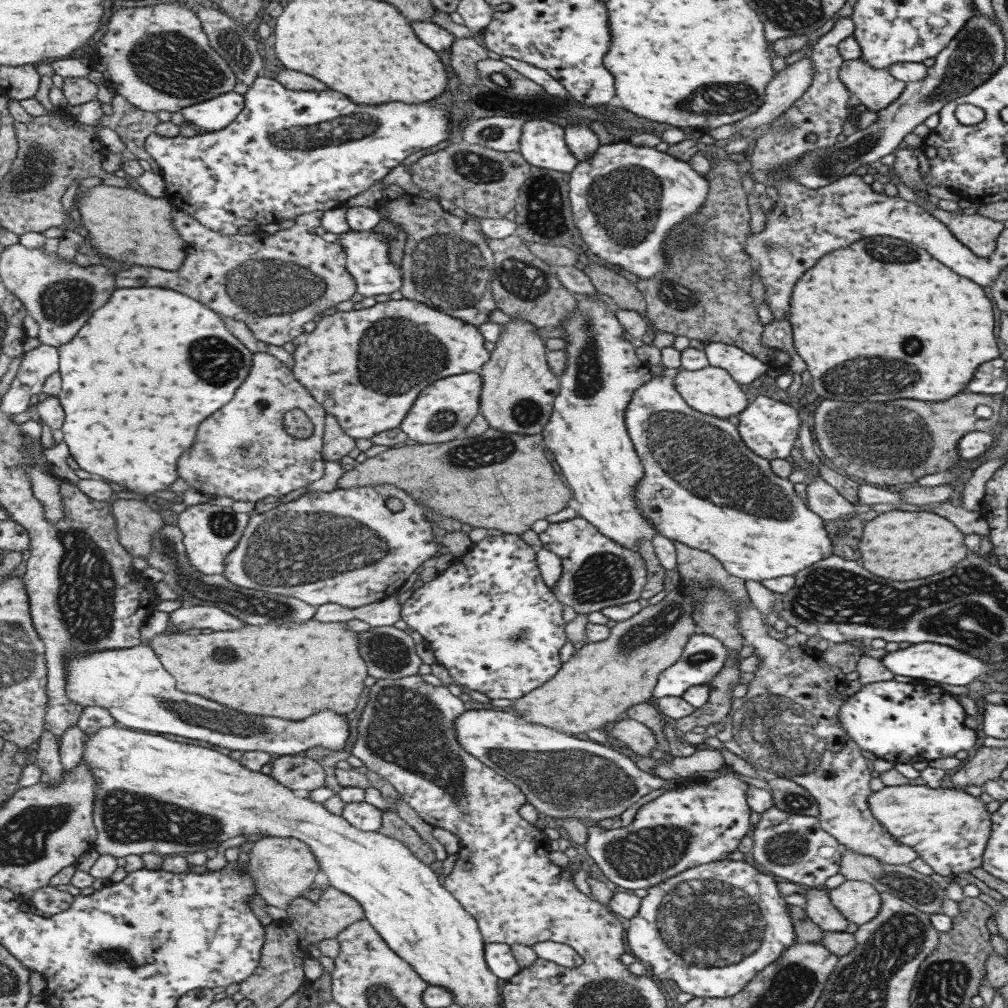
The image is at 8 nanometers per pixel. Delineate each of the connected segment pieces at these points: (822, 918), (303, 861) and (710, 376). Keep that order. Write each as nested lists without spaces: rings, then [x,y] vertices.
[[[808,887],[804,892],[803,912],[823,931],[841,932],[849,922],[830,903],[828,889]]]
[[[263,837],[247,841],[247,853],[246,870],[254,882],[256,894],[275,908],[287,908],[294,898],[307,892],[319,869],[309,846],[289,837]]]
[[[709,365],[699,370],[683,370],[678,368],[672,383],[689,408],[709,416],[727,419],[729,416],[739,415],[749,404],[747,403],[749,400],[745,397],[745,393],[739,389],[739,384],[722,368]]]

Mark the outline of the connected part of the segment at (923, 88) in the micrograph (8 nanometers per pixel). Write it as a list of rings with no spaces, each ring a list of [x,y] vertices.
[[[971,2],[971,5],[969,7],[972,8],[972,11],[974,12],[974,15],[959,29],[959,32],[953,37],[953,40],[950,40],[947,43],[947,46],[944,46],[935,56],[935,61],[933,62],[933,65],[926,68],[926,75],[918,81],[911,81],[905,83],[905,88],[901,91],[901,94],[897,96],[895,100],[891,104],[885,105],[885,108],[882,108],[881,110],[876,111],[876,119],[869,124],[868,127],[859,129],[858,131],[855,131],[854,133],[851,133],[849,136],[846,136],[846,139],[844,139],[841,142],[835,142],[833,143],[833,146],[828,146],[827,148],[822,148],[821,150],[808,152],[807,154],[804,154],[796,162],[788,162],[788,164],[780,164],[780,166],[776,166],[776,168],[772,168],[767,176],[769,176],[770,184],[769,186],[772,186],[772,184],[783,176],[785,174],[785,177],[789,177],[793,181],[797,181],[801,186],[804,186],[808,189],[816,189],[824,187],[825,185],[831,184],[833,181],[836,181],[841,175],[851,175],[853,174],[853,170],[857,168],[858,166],[869,166],[871,162],[875,162],[875,160],[879,160],[882,156],[885,156],[886,154],[893,153],[897,149],[897,144],[903,140],[903,137],[906,134],[911,133],[911,130],[917,126],[917,124],[921,124],[925,118],[928,116],[931,116],[931,114],[935,114],[935,112],[939,112],[945,104],[947,104],[950,100],[953,100],[954,98],[969,94],[976,86],[979,86],[980,84],[983,84],[987,79],[990,78],[990,76],[1004,63],[1005,56],[1003,55],[1003,52],[1005,52],[1004,49],[1004,38],[1002,37],[1002,32],[1000,31],[1001,28],[999,27],[999,23],[992,22],[990,18],[985,18],[973,5],[973,2]]]

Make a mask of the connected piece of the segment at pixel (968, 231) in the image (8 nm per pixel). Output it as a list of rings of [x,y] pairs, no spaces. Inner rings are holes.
[[[894,182],[897,195],[902,200],[914,203],[920,206],[929,215],[937,218],[947,229],[951,235],[959,243],[967,247],[975,256],[987,258],[996,247],[997,238],[1004,230],[1004,226],[1000,221],[993,221],[988,217],[979,216],[977,214],[953,214],[953,212],[944,212],[931,205],[928,200],[917,197],[909,187],[903,183]]]

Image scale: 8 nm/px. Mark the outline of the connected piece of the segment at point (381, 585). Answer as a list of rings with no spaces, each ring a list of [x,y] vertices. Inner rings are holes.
[[[373,484],[371,486],[355,486],[353,488],[337,487],[329,492],[307,492],[292,501],[279,503],[276,507],[265,513],[251,513],[237,544],[224,558],[224,571],[221,575],[235,586],[293,597],[311,606],[319,606],[319,604],[327,604],[329,602],[344,606],[345,608],[355,608],[364,604],[377,602],[378,600],[387,598],[389,595],[397,594],[399,588],[403,586],[405,580],[409,578],[409,574],[417,566],[425,562],[429,557],[435,558],[439,553],[443,552],[442,548],[435,547],[435,541],[433,541],[433,536],[431,535],[431,523],[425,521],[423,511],[423,506],[417,506],[413,502],[413,499],[407,496],[403,490],[399,490],[390,484]],[[386,498],[398,498],[401,504],[403,504],[402,509],[398,512],[388,510],[385,507]]]

